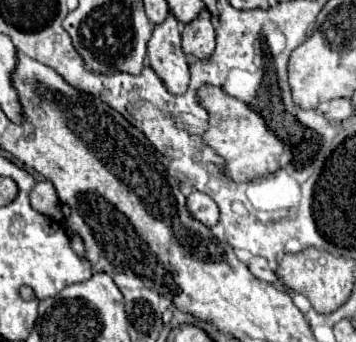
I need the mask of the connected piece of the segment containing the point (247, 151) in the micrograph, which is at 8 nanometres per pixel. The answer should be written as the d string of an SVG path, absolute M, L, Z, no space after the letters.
M202 87L198 91L198 97L210 113L210 127L204 133L204 143L224 157L226 173L230 179L250 181L256 177L266 177L280 169L284 143L272 133L260 113L256 113L248 103L228 95L222 87Z

